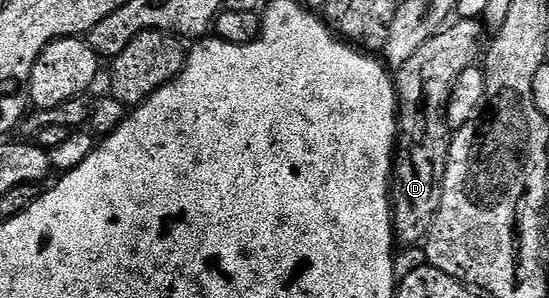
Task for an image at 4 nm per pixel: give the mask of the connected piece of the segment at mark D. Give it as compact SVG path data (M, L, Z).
M473 18L452 21L425 40L425 44L413 52L413 57L394 71L399 133L391 163L391 229L396 243L422 243L437 216L449 145L445 111L457 76L480 61L479 41L483 38L483 30L484 23Z

